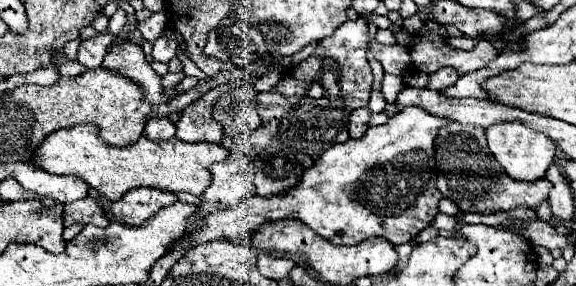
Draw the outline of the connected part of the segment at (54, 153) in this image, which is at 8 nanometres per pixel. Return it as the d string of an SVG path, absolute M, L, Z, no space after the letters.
M74 126L52 132L38 148L38 156L34 162L52 174L74 174L82 178L86 184L96 188L102 196L116 202L126 192L134 188L158 188L164 192L188 192L194 196L202 196L202 192L210 186L210 164L224 162L230 152L222 144L212 142L180 142L176 138L164 142L152 142L144 136L132 144L130 148L114 148L102 142L98 136L98 128Z

